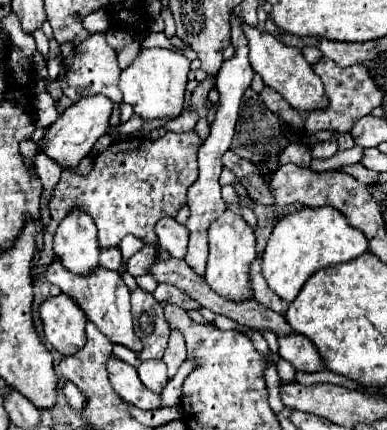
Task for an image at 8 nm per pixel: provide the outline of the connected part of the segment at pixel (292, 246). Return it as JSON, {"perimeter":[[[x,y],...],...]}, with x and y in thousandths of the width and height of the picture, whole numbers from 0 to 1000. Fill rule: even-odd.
{"perimeter":[[[855,479],[783,484],[773,493],[731,502],[711,521],[680,591],[680,642],[695,670],[721,693],[731,693],[736,702],[757,702],[783,660],[824,623],[845,623],[855,614],[922,600],[943,591],[948,577],[953,577],[948,553],[922,530],[907,530],[897,507],[886,507],[876,488]]]}

